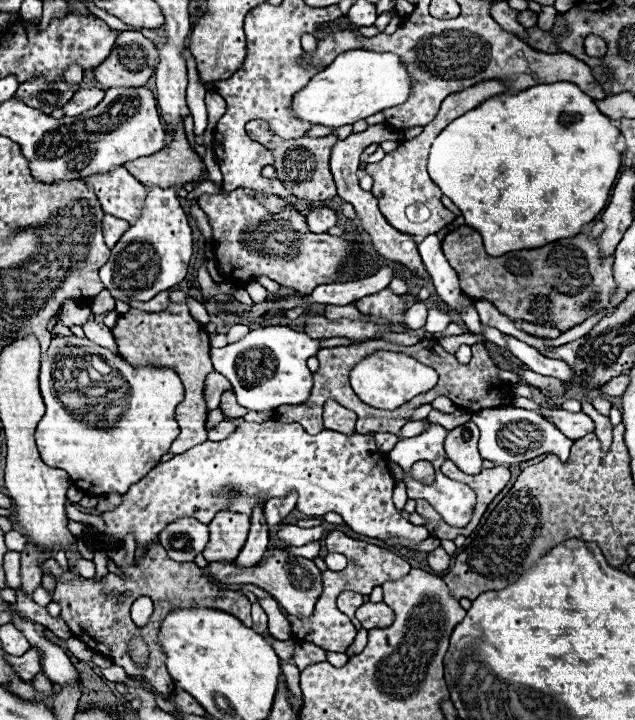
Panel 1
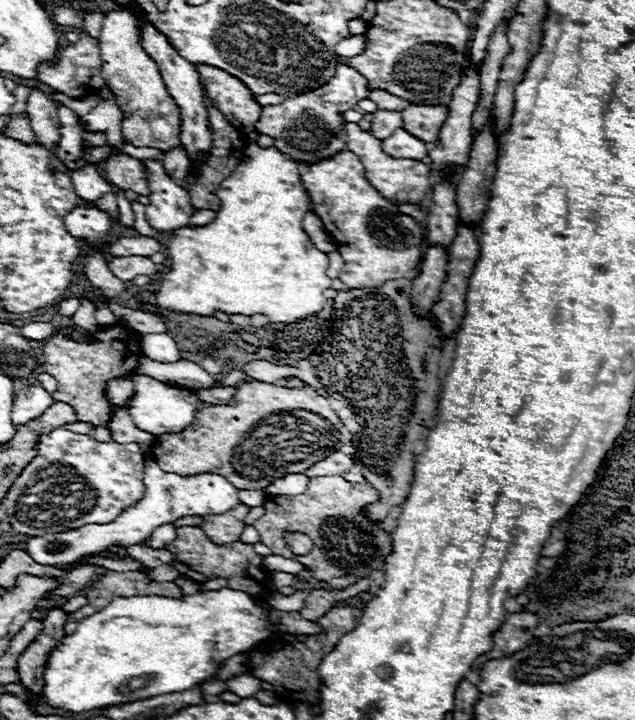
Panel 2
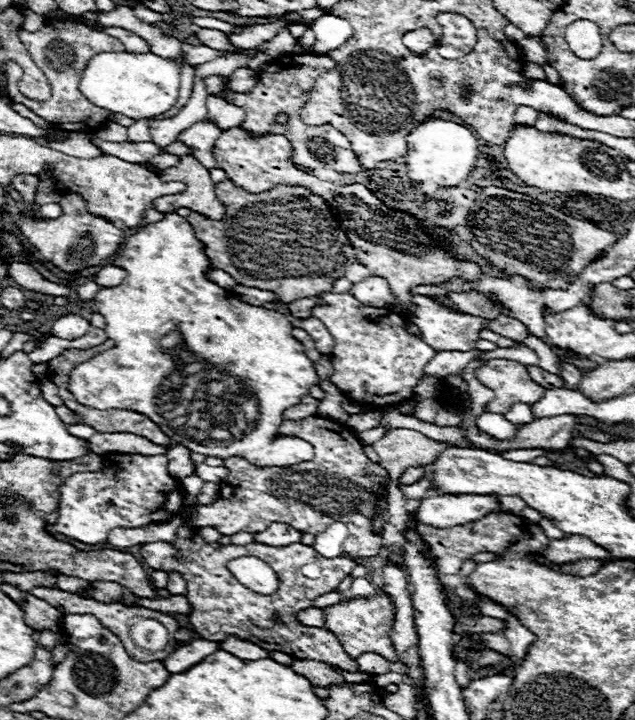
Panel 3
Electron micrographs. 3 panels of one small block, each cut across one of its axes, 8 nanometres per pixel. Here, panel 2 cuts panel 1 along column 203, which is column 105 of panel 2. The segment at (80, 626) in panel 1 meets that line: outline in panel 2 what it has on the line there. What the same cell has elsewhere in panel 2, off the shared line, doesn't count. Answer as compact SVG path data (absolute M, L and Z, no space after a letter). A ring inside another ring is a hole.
M106 570L94 584L84 588L84 596L88 598L88 604L80 608L74 614L68 614L66 620L66 634L72 634L76 630L76 624L84 620L86 616L92 616L100 612L114 596L144 596L144 594L158 594L158 596L170 596L180 598L182 590L174 582L154 582L148 580L144 572L112 572Z

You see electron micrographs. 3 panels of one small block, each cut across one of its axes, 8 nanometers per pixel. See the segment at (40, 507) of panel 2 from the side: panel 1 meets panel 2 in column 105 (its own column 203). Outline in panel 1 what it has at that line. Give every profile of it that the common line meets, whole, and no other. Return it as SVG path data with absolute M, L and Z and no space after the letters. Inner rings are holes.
M244 422L226 440L206 440L184 454L176 454L168 462L160 462L148 476L122 494L118 508L100 514L106 524L104 532L88 530L82 538L92 548L110 550L122 546L126 534L132 532L136 546L146 548L158 542L160 532L178 518L190 516L202 524L210 524L220 510L250 514L254 506L270 498L284 498L288 492L298 492L296 508L310 518L338 512L358 534L384 540L386 544L394 544L398 538L418 544L430 534L424 526L410 524L394 508L394 486L396 482L388 472L388 458L376 448L370 434L346 436L334 430L322 430L312 436L296 422Z

